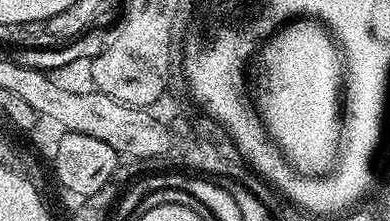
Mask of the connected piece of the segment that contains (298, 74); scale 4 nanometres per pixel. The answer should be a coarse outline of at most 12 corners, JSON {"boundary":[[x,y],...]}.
{"boundary":[[314,24],[263,56],[253,98],[287,163],[331,171],[345,61]]}

